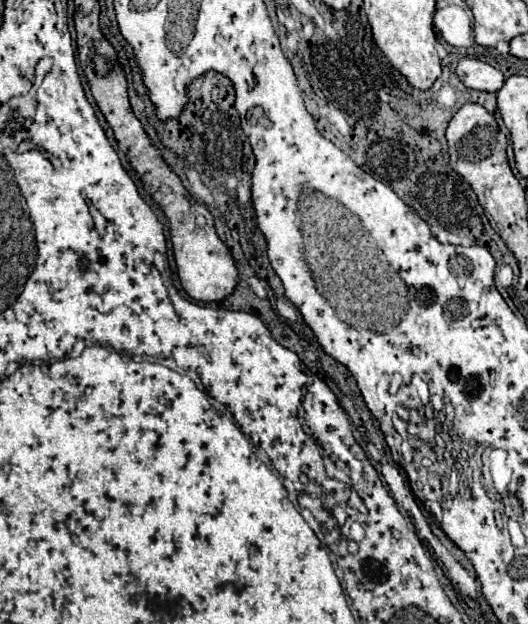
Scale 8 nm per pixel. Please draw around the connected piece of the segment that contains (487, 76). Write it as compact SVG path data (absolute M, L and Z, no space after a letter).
M464 57L456 67L456 75L466 87L478 91L500 91L506 81L498 69L474 57Z

